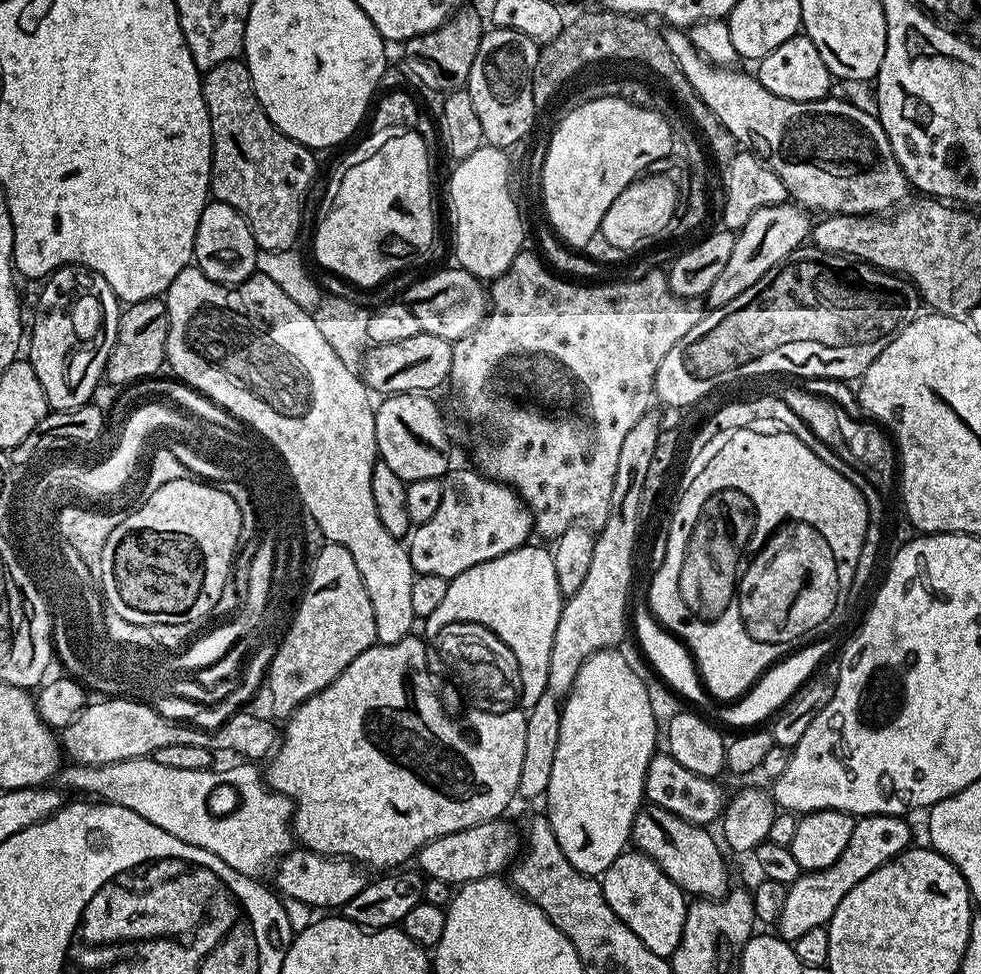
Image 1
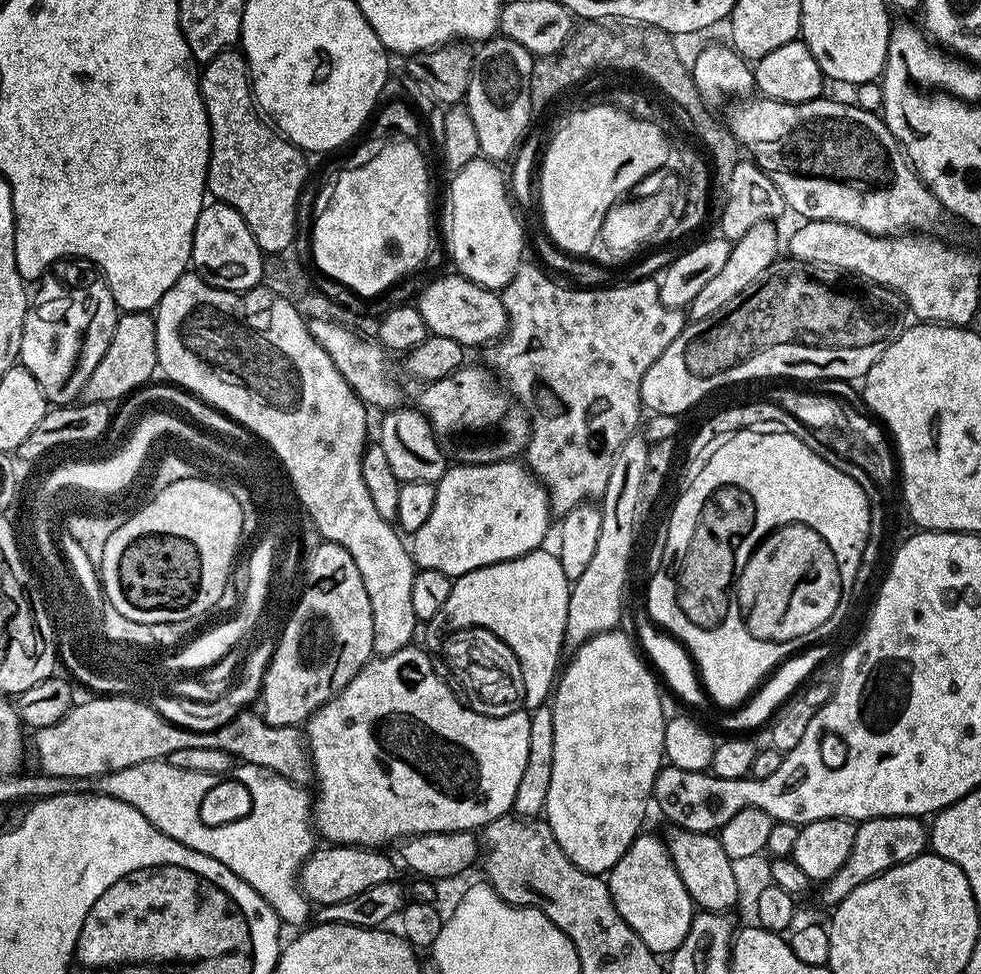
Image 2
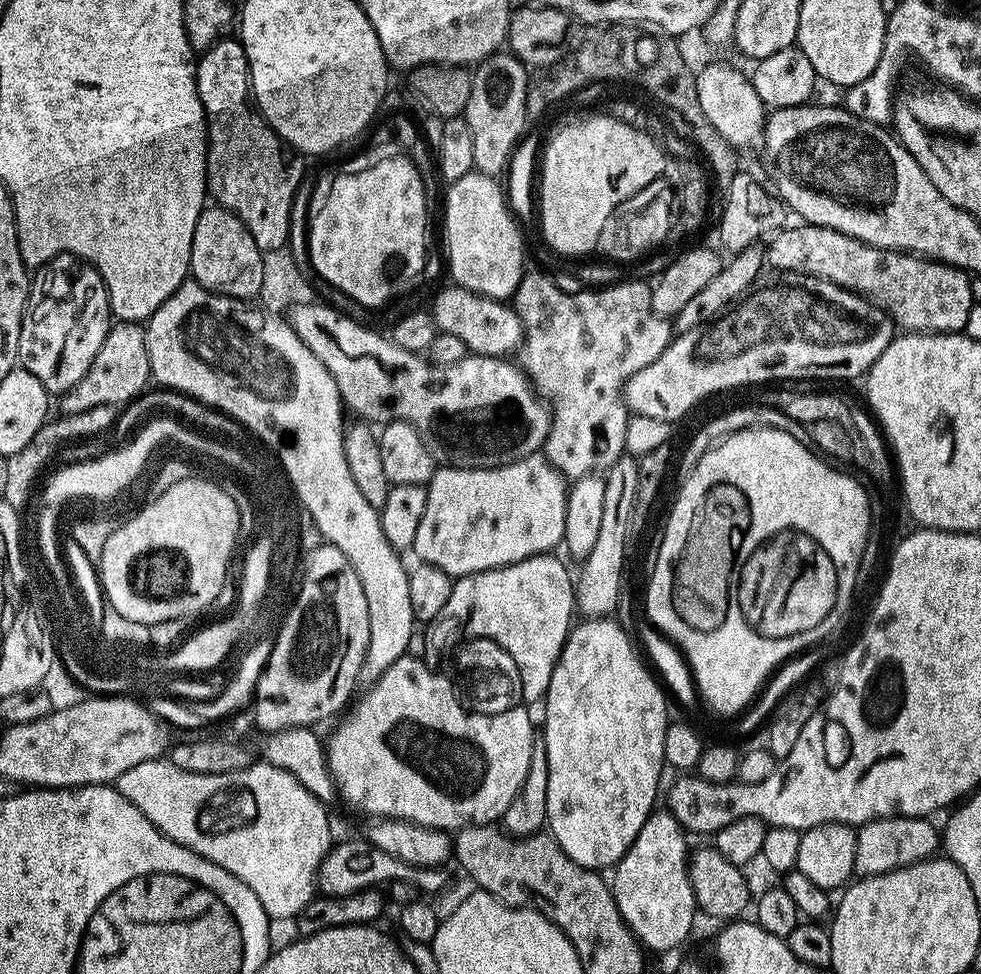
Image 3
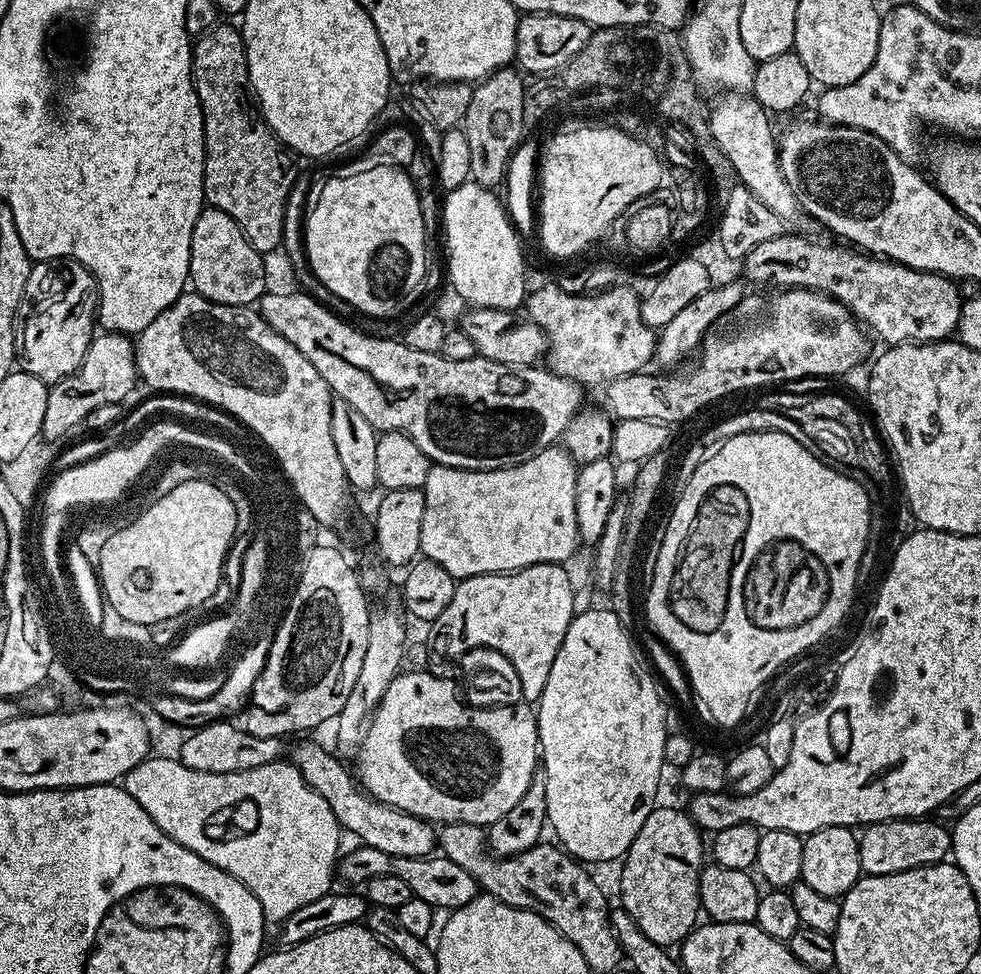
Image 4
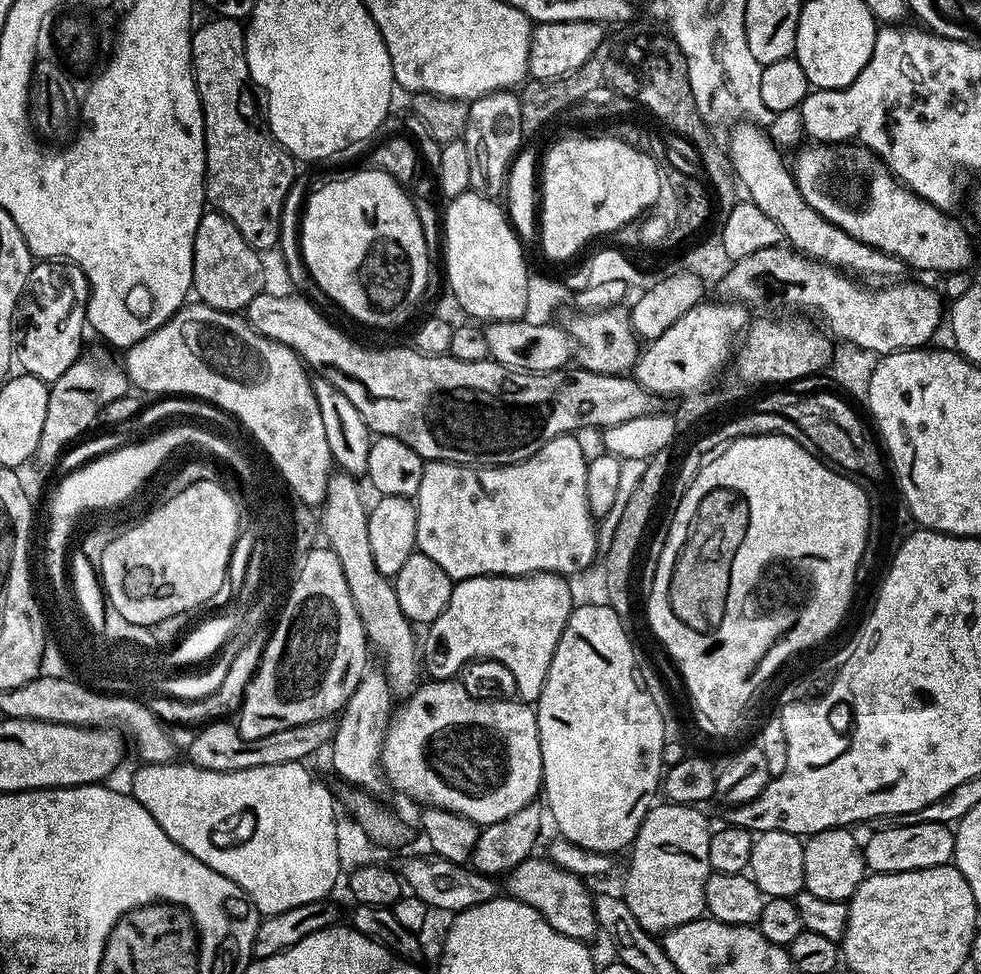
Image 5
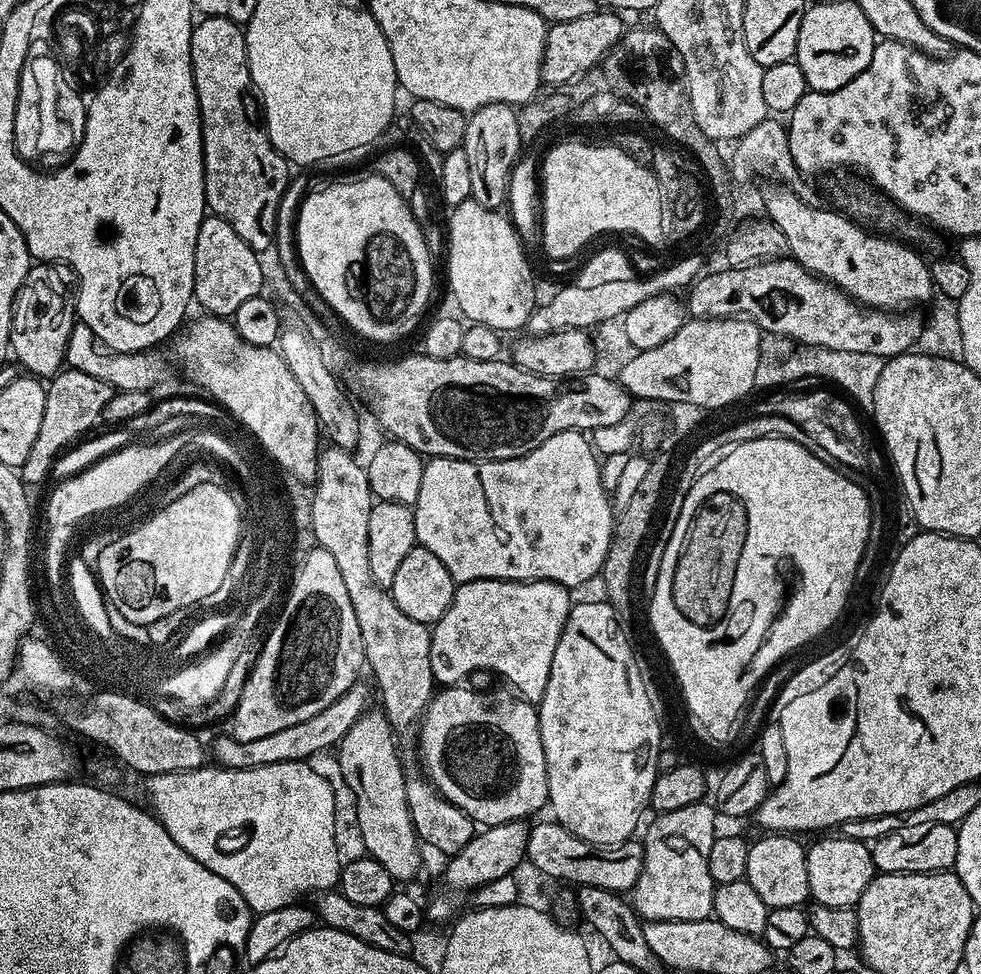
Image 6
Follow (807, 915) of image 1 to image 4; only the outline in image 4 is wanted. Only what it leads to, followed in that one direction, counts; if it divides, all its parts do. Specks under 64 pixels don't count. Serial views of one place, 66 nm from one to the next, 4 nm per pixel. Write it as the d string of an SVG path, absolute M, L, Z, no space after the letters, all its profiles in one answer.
M909 818L883 820L877 824L867 825L866 830L861 831L858 836L861 873L866 876L898 874L902 870L947 861L952 851L951 831L943 823L933 820L932 818Z

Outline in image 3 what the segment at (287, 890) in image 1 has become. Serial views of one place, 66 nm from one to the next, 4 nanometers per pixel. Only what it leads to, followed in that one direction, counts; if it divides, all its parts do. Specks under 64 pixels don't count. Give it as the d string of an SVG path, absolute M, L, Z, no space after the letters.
M367 838L360 840L344 840L333 843L332 848L326 854L322 866L316 875L316 883L319 891L325 896L345 896L361 892L367 888L387 886L394 880L414 882L422 894L437 894L443 891L450 883L450 876L444 873L443 867L415 868L398 858L394 854L386 854L386 850L378 850Z

